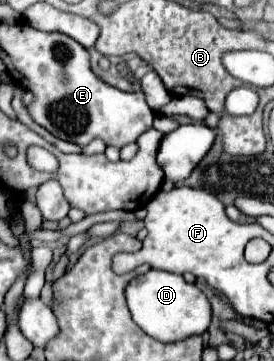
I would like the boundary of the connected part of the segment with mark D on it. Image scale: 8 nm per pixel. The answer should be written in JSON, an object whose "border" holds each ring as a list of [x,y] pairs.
{"border":[[[149,270],[147,274],[133,278],[127,284],[125,294],[135,324],[159,342],[179,342],[181,338],[201,336],[211,324],[209,300],[195,284],[187,284],[179,274]]]}

